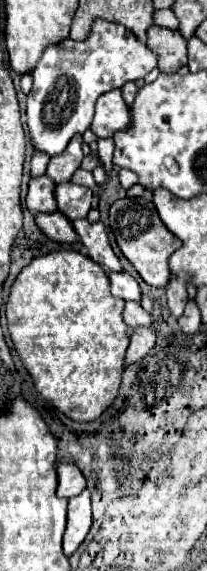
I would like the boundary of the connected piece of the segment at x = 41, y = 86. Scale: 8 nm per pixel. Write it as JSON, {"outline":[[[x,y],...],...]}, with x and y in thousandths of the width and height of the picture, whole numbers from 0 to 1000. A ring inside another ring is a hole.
{"outline":[[[464,33],[415,72],[319,68],[290,82],[232,82],[164,121],[164,152],[126,177],[126,208],[155,254],[232,275],[290,271],[357,236],[396,236],[454,205],[454,180],[493,163],[589,156],[618,142],[696,138],[754,117],[754,96],[589,47]]]}

